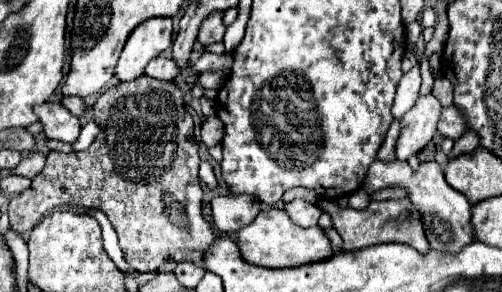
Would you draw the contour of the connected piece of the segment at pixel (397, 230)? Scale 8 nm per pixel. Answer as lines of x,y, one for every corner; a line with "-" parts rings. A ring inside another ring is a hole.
407,198
369,202
369,206
365,210
353,210
349,206
337,208
335,202
325,202
323,208
333,216
333,226
337,228
337,232
343,238
345,252
361,250
361,248
367,248
373,244
383,244
383,242
403,242
403,244
417,248
419,252
429,250
429,242
427,242
423,226
421,226
419,212
413,208
413,204
409,204

